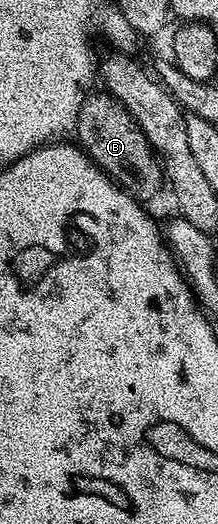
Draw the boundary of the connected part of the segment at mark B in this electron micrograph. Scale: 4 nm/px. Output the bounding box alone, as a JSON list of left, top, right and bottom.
[73,92,165,203]

